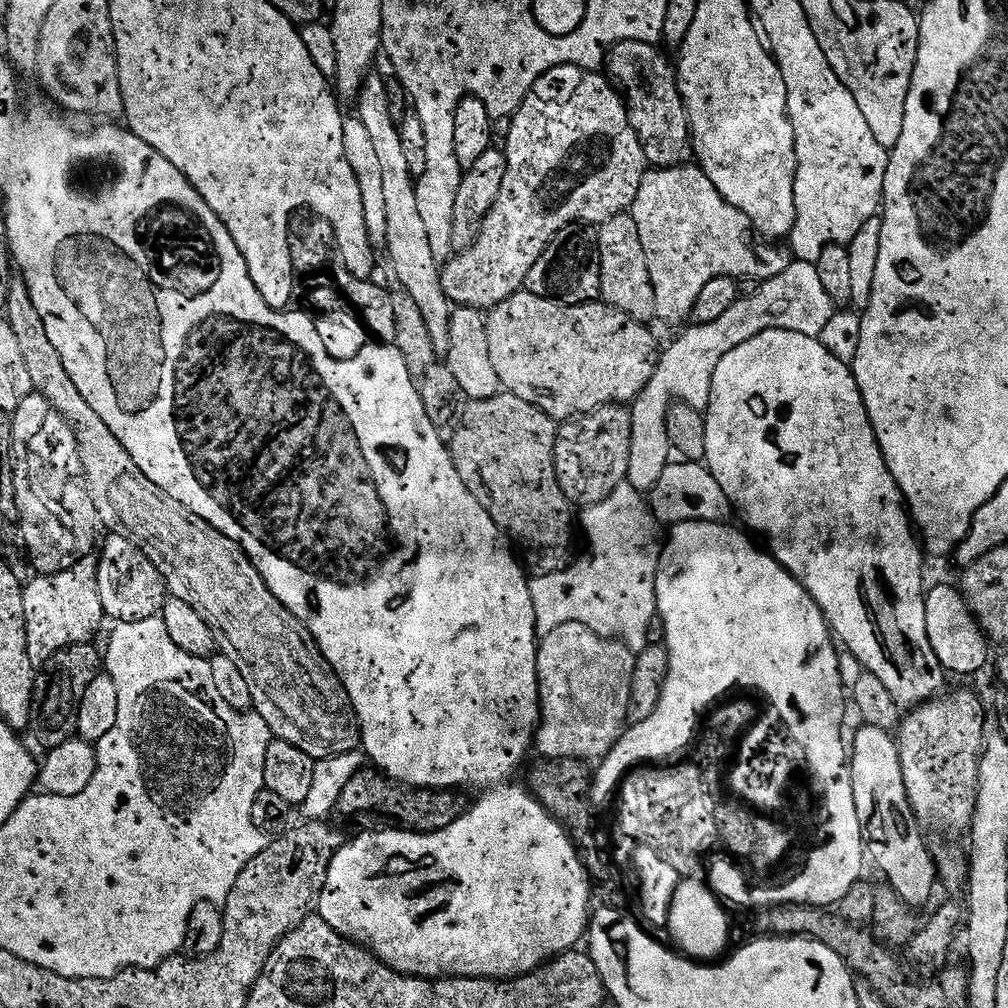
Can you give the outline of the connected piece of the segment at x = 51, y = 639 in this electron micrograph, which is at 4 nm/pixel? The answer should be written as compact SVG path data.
M85 555L74 566L70 566L70 570L62 570L53 576L37 575L36 580L27 581L24 584L24 613L26 614L26 646L30 654L30 662L33 668L40 670L47 665L48 661L52 660L55 656L61 655L65 650L75 648L77 646L84 646L89 643L88 639L95 634L100 628L100 623L105 623L106 617L102 610L102 598L98 598L98 570L96 569L97 557L95 555Z

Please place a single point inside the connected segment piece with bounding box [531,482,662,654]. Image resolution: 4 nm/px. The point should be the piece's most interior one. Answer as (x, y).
(612, 590)

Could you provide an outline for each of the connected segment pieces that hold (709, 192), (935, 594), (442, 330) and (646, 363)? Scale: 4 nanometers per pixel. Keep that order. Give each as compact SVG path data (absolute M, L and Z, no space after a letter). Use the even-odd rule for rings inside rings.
M688 167L652 168L645 171L642 186L638 186L638 194L630 209L634 226L638 226L638 238L642 238L642 250L646 250L650 282L654 282L656 314L661 321L664 319L668 324L683 325L691 317L694 302L698 300L698 294L702 294L706 282L714 282L714 278L723 276L735 278L737 281L742 278L754 278L763 282L782 274L790 263L787 247L776 242L761 243L750 218L746 218L742 210L730 206L730 202L726 202L722 194L718 194L714 182L706 178L700 167Z
M940 584L937 588L929 587L924 597L926 606L926 634L930 638L930 646L934 654L938 654L938 662L945 673L957 672L964 678L971 678L976 670L990 663L988 657L989 641L973 618L968 603L964 601L959 587Z
M370 74L365 78L358 97L360 103L358 115L370 133L382 169L384 201L386 201L386 251L392 259L392 268L396 271L399 287L407 292L410 298L414 298L414 302L418 302L418 310L422 310L422 318L426 321L426 330L430 330L434 350L438 354L444 354L450 346L450 322L454 305L446 298L440 281L441 261L434 254L434 250L430 250L430 238L426 234L426 225L423 224L418 211L416 180L410 174L410 166L407 165L402 151L398 123L390 116L384 79L383 75L376 76L376 74Z
M521 290L491 309L486 319L490 362L494 362L494 370L498 370L501 389L538 406L557 422L584 416L607 404L631 405L650 382L658 363L656 336L648 329L651 327L603 302L562 304Z

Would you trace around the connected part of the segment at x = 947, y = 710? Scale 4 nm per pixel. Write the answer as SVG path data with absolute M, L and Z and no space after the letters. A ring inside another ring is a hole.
M972 690L950 692L911 709L898 725L898 743L906 793L921 825L960 836L971 829L976 814L982 757L986 751L986 708Z

